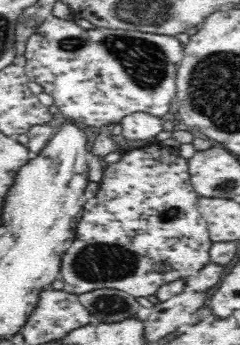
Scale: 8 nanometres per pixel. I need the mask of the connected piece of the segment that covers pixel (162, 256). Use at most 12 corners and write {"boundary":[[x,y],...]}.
{"boundary":[[122,151],[87,199],[60,279],[137,298],[213,244],[188,160]]}

